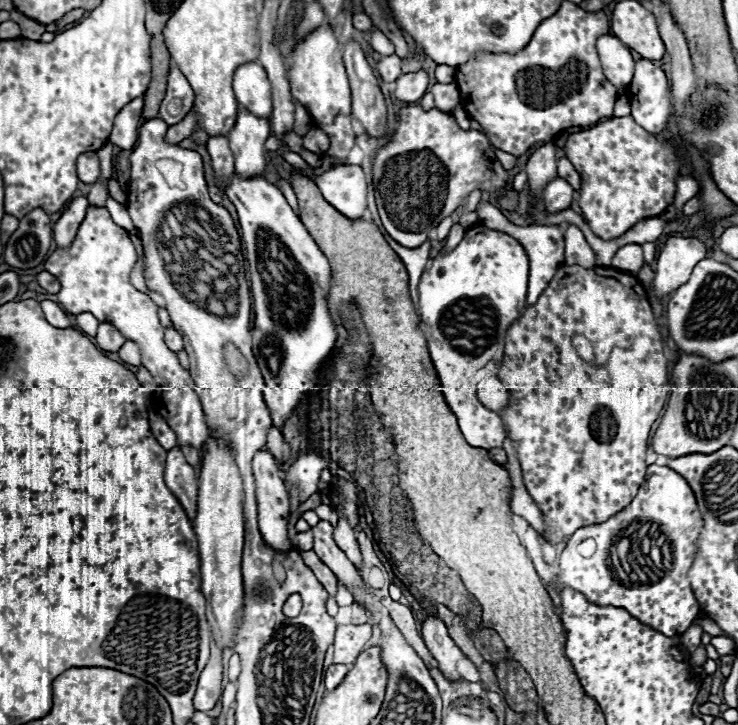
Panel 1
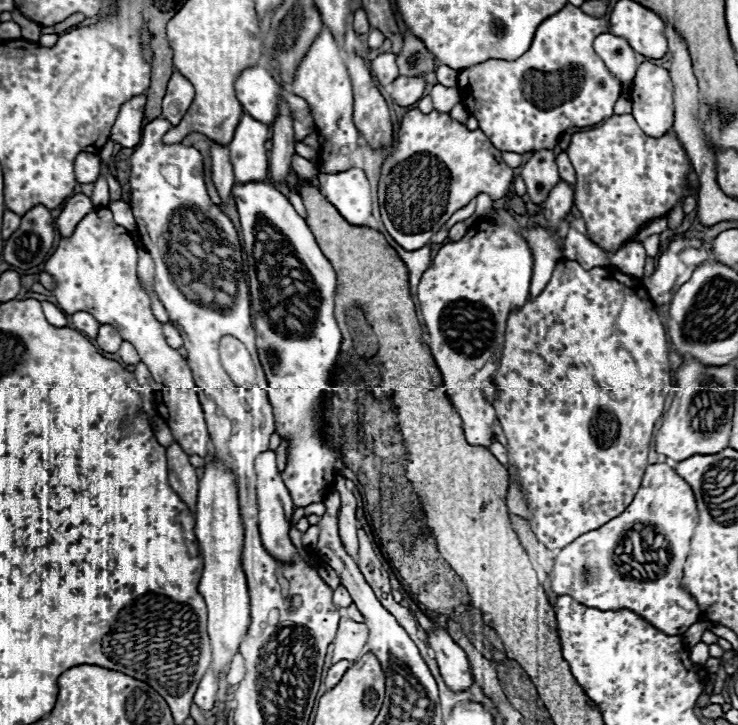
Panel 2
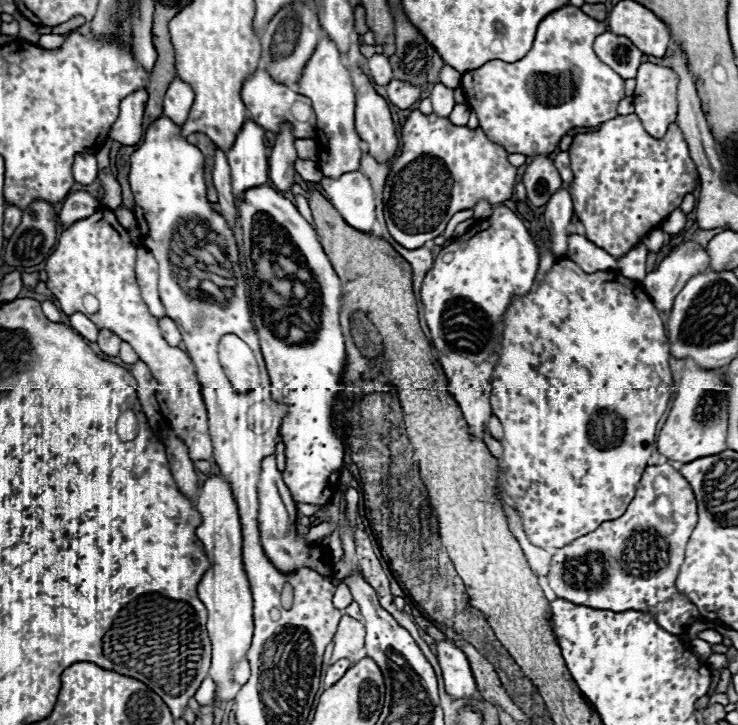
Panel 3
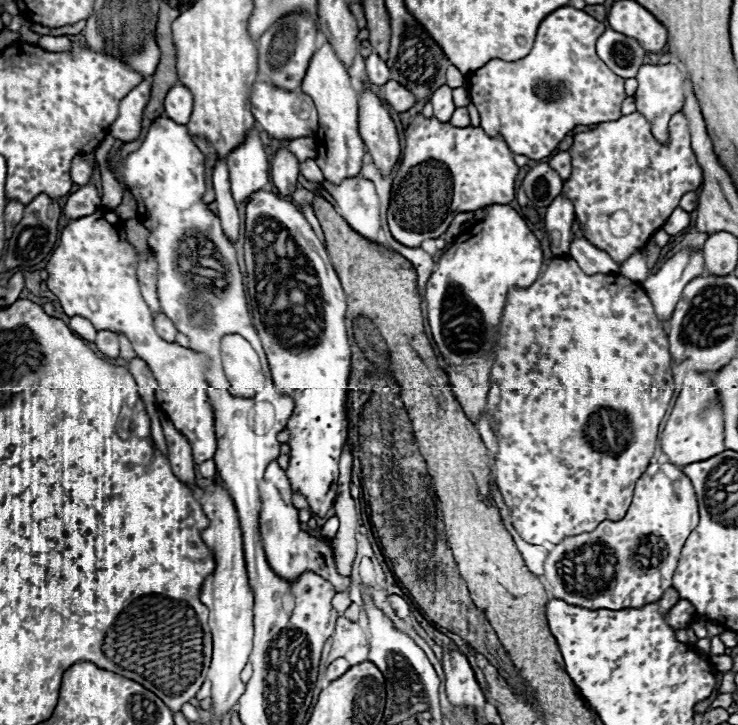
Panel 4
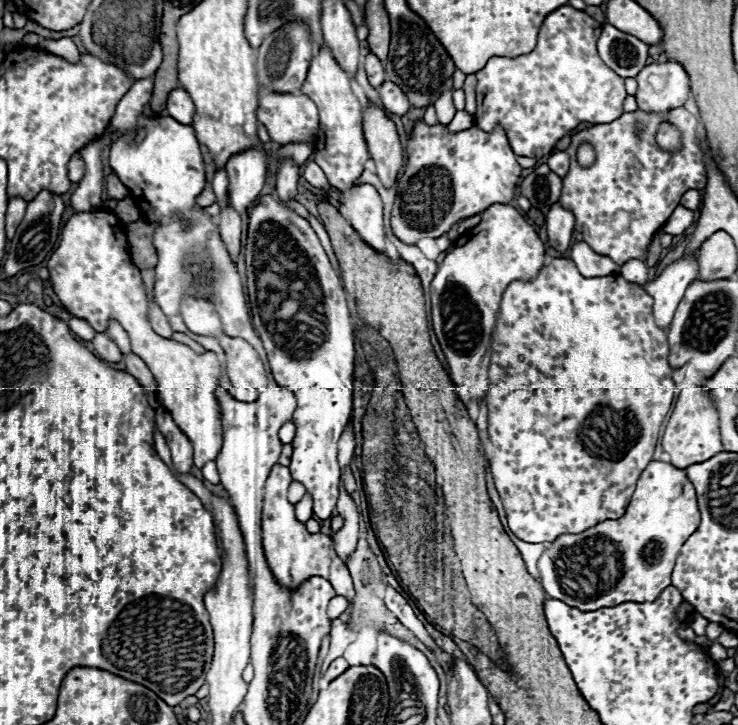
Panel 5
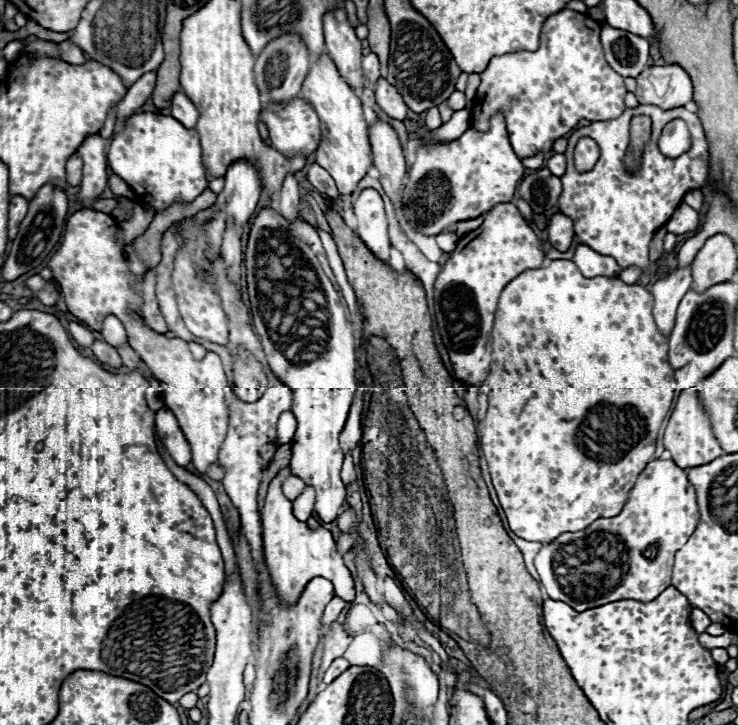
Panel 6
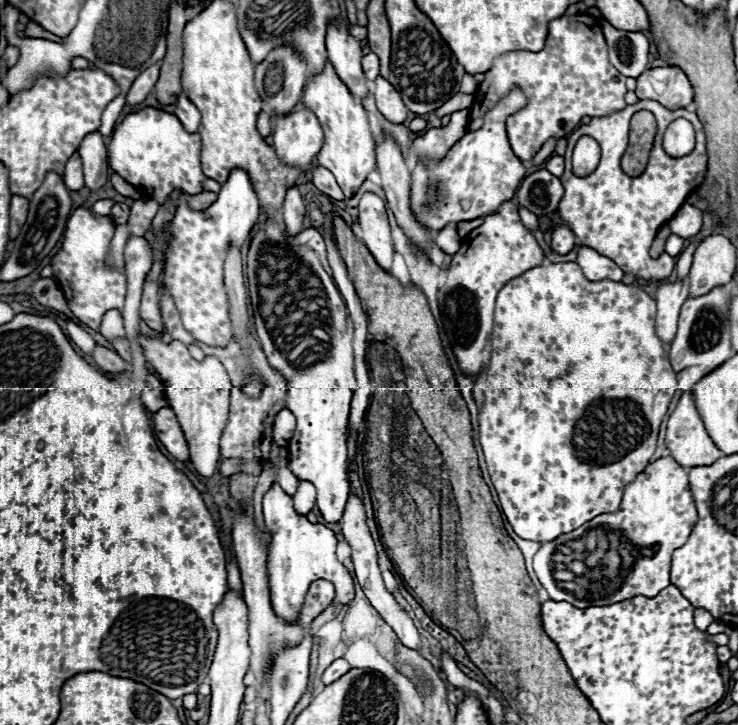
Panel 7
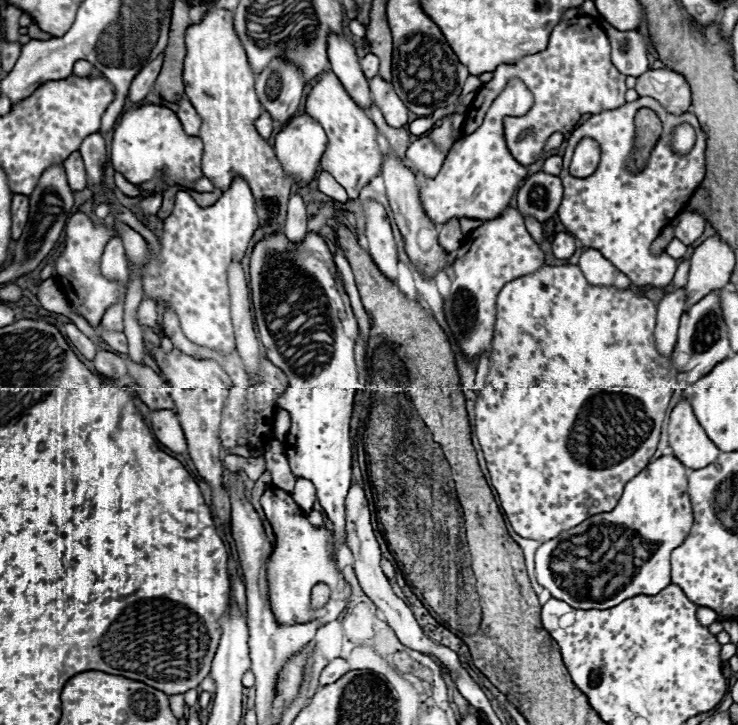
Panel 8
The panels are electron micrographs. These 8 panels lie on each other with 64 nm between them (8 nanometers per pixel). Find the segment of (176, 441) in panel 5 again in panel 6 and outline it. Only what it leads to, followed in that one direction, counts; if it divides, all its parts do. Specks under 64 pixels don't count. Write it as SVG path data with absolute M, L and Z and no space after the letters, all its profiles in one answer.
M162 408L156 412L156 434L164 442L166 450L170 452L170 456L178 466L186 468L192 462L190 446L176 422L176 416L168 408Z

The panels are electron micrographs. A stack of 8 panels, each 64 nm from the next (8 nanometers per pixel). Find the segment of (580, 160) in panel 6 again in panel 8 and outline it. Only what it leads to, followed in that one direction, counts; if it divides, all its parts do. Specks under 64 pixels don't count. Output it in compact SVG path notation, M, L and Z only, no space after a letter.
M584 138L574 152L569 167L570 174L576 178L586 178L596 170L600 162L600 148L594 140Z

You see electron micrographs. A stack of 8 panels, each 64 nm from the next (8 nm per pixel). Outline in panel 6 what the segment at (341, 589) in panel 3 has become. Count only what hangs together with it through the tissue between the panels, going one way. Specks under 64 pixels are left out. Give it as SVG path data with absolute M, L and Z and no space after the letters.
M332 598L332 602L326 606L326 612L322 616L322 624L332 624L344 606L346 606L346 602L342 598Z

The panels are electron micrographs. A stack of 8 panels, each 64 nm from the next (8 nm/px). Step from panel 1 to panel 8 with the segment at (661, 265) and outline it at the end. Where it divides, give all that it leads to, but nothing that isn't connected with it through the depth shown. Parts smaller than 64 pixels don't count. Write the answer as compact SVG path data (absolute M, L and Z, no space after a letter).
M684 288L664 294L664 298L658 304L658 318L656 318L656 348L662 356L670 358L672 350L676 346L676 334L680 326L680 318L686 308L686 294Z

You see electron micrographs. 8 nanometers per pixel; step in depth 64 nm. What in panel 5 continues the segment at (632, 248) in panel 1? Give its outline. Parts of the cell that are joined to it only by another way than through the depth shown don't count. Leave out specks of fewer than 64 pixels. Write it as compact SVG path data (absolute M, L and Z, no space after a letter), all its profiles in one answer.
M632 260L632 262L626 262L620 270L620 276L628 282L634 282L634 284L644 284L646 278L648 278L648 266L640 260Z

